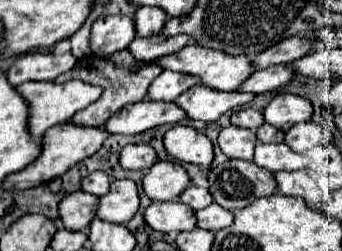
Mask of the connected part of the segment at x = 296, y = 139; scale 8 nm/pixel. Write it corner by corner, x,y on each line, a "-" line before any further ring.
306,121
306,123
298,123
298,125
290,127
284,137
284,143
296,153
304,153
306,149
310,149
322,141
324,141
324,131
314,121

